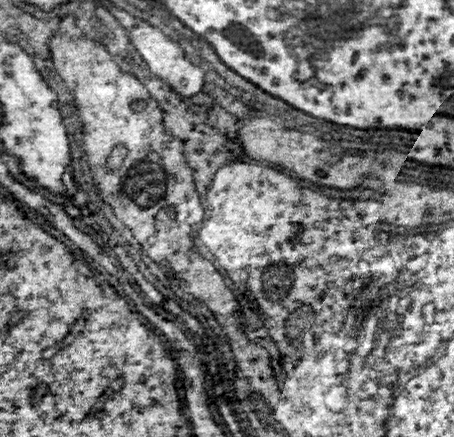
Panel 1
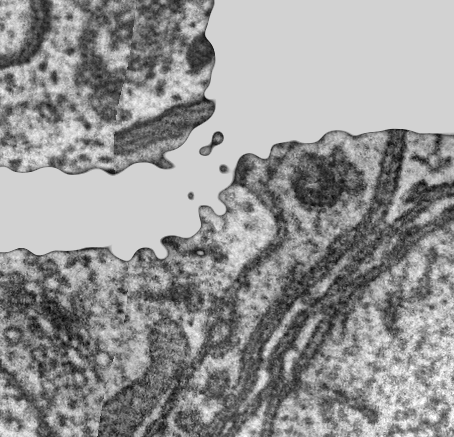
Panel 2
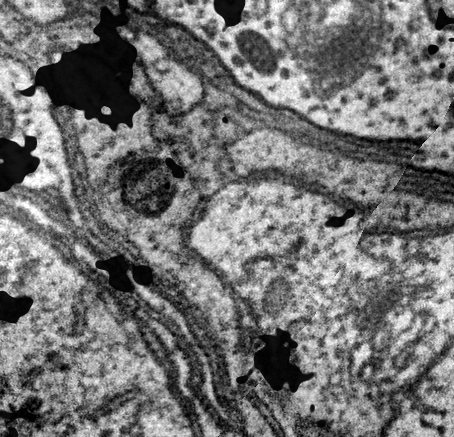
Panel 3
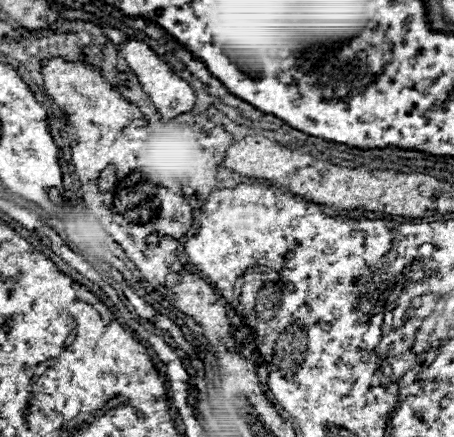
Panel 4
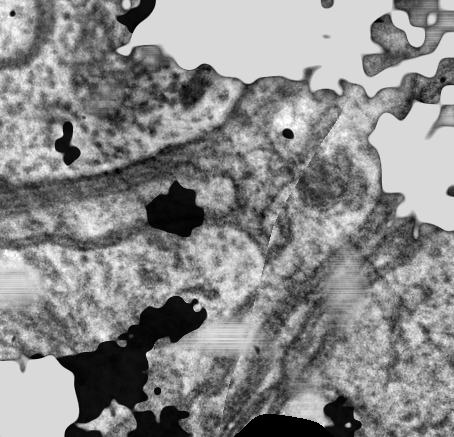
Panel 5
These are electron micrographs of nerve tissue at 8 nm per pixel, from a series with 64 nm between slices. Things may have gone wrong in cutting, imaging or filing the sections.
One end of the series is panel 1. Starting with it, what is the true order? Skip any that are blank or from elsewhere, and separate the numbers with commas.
1, 4, 3, 2, 5

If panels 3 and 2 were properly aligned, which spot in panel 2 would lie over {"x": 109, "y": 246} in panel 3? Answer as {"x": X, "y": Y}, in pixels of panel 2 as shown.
{"x": 356, "y": 239}

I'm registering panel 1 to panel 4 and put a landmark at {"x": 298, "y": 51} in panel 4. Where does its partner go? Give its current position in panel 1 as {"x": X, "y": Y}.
{"x": 305, "y": 38}

